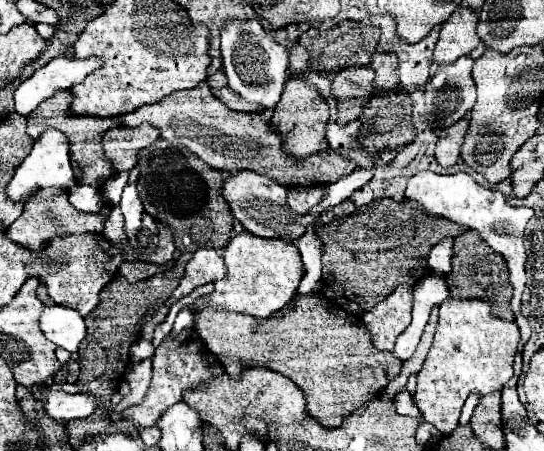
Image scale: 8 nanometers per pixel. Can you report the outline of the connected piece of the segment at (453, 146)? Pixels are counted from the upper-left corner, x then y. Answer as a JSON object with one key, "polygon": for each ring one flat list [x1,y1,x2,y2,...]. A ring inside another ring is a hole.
{"polygon":[[460,119,458,123,454,123,442,131,438,145,436,145,436,161,442,167,452,167,458,163,460,147,464,143,464,135,468,131,468,125,470,125,468,119]]}

